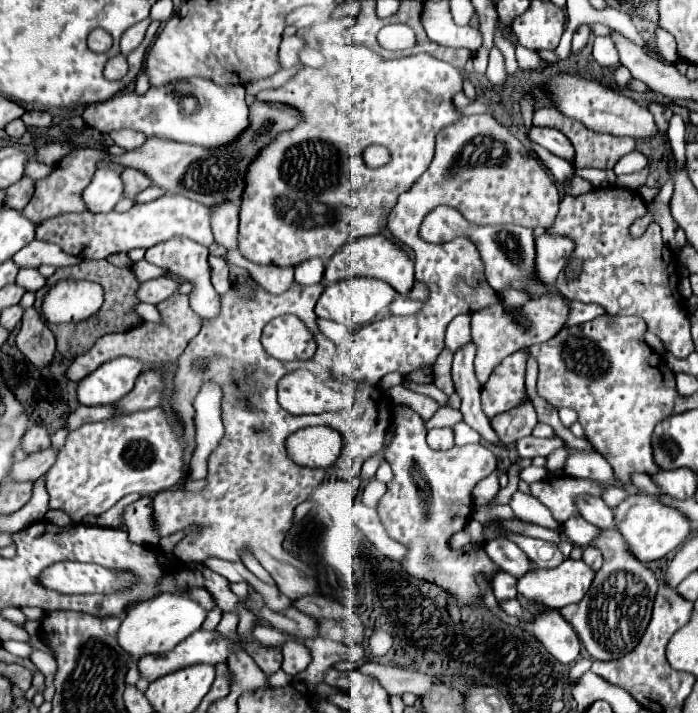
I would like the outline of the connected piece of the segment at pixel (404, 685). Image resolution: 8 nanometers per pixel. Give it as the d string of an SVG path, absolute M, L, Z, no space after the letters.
M363 662L363 666L359 668L363 674L375 678L389 696L395 694L405 694L405 692L413 692L413 694L425 694L429 690L429 686L433 682L437 682L437 676L431 674L421 674L415 670L405 670L405 668L397 668L397 666L385 666L379 662Z

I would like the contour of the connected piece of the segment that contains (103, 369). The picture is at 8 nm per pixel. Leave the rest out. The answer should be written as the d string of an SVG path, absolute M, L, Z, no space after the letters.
M117 358L91 372L77 386L77 400L85 406L105 406L121 400L135 386L143 364L133 358Z

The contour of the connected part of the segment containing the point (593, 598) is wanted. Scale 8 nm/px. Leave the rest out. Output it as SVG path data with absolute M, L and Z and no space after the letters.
M599 530L599 536L589 546L601 550L603 566L595 574L585 598L577 604L561 608L561 614L575 628L593 660L615 660L631 652L641 640L651 620L657 578L647 566L629 554L625 540L621 540L617 530Z

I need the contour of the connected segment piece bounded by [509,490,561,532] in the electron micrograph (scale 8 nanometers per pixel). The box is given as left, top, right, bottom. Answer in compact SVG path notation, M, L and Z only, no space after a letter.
M517 490L511 496L509 506L515 512L515 516L521 518L521 520L527 520L527 522L533 522L533 524L541 524L541 526L557 530L557 532L561 530L561 524L555 522L553 516L549 514L549 510L545 506L539 506L531 494L523 494L523 492Z

